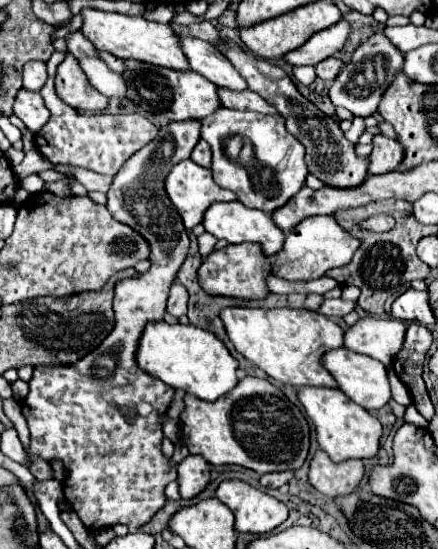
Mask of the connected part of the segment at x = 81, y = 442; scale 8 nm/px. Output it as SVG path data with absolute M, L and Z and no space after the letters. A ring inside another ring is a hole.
M188 120L188 122L170 122L160 128L158 136L148 142L142 150L138 150L114 176L114 182L108 190L108 210L114 216L114 220L124 222L132 228L136 228L140 234L144 234L152 246L150 254L150 270L140 274L138 278L120 280L116 284L116 296L114 296L114 312L116 312L116 326L110 332L110 336L96 348L92 354L84 356L80 362L72 366L36 366L32 380L30 380L30 392L24 400L20 400L22 414L30 428L30 446L28 452L32 456L38 456L46 462L60 460L64 464L64 496L70 508L80 516L84 526L90 532L98 532L102 528L114 526L114 524L126 524L130 532L136 532L142 524L146 524L166 502L164 498L164 486L172 480L176 480L176 468L170 466L170 462L160 454L160 442L162 442L162 420L168 410L168 404L172 400L174 388L160 382L158 378L152 378L150 374L144 374L136 366L136 338L140 338L140 330L144 330L144 322L150 320L162 320L166 314L166 300L168 300L168 288L176 278L176 272L180 270L186 252L188 252L188 232L182 224L180 214L168 202L168 196L164 194L164 174L168 174L170 164L176 164L184 158L190 158L190 150L200 140L200 120ZM140 402L148 402L152 406L152 412L148 416L140 416L136 412L136 406Z

